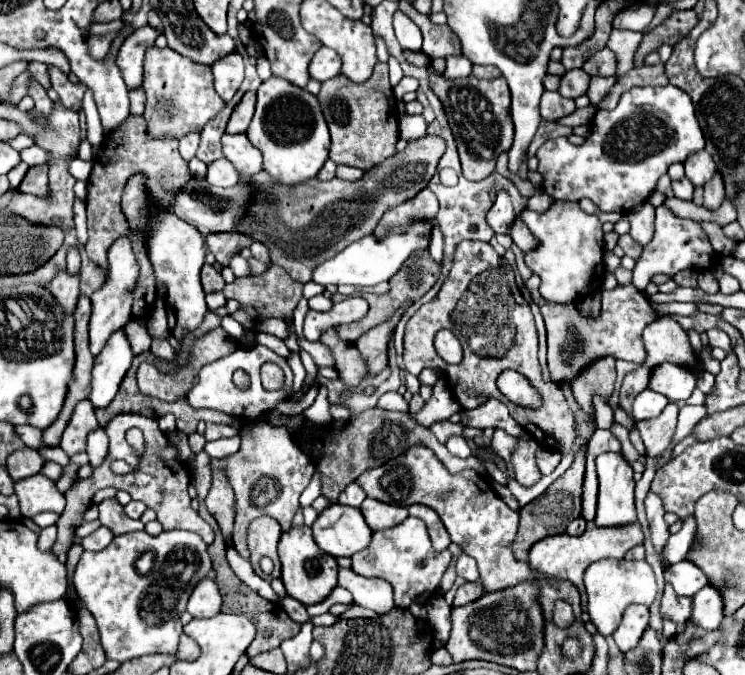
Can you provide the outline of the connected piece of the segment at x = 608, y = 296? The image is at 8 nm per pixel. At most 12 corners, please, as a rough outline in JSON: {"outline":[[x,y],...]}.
{"outline":[[632,284],[602,294],[586,318],[576,304],[526,288],[548,330],[550,380],[572,384],[592,360],[642,364],[652,306]]}

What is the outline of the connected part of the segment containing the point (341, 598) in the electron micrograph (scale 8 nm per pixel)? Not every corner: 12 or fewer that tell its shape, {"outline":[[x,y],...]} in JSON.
{"outline":[[342,586],[330,592],[322,604],[308,606],[310,616],[328,612],[334,604],[352,604]]}

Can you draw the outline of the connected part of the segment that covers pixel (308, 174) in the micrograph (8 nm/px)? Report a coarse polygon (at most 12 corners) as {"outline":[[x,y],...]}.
{"outline":[[276,76],[246,136],[284,184],[316,178],[330,134],[318,98]]}

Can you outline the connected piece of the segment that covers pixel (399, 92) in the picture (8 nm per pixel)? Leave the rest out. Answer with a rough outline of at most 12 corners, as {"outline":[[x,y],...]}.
{"outline":[[405,76],[393,88],[394,98],[415,92],[419,82]]}

